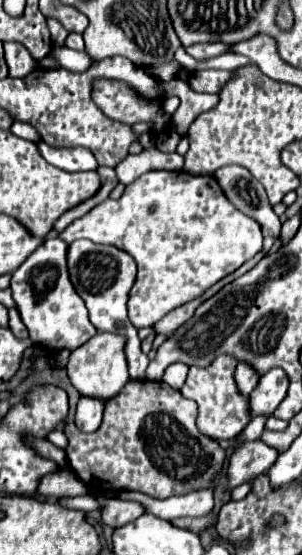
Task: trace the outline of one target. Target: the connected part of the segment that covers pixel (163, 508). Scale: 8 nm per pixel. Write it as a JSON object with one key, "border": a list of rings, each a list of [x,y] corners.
{"border":[[[205,487],[199,489],[197,493],[187,493],[187,495],[179,495],[179,497],[171,497],[171,499],[151,499],[147,495],[139,495],[133,491],[125,491],[125,495],[121,495],[123,499],[133,499],[139,501],[141,505],[145,505],[145,509],[157,517],[163,519],[173,519],[173,517],[203,517],[207,515],[207,511],[213,509],[213,487]]]}

